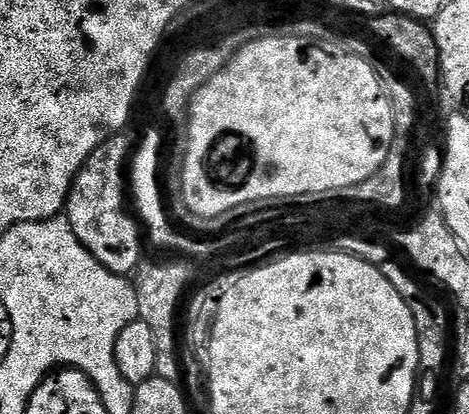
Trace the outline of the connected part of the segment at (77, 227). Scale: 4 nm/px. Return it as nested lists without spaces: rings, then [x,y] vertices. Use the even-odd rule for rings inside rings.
[[[127,133],[111,135],[104,143],[97,145],[89,161],[85,161],[71,182],[65,208],[65,217],[73,225],[73,233],[77,233],[81,245],[85,245],[85,249],[89,249],[89,253],[93,253],[93,257],[105,265],[105,269],[125,276],[130,276],[144,258],[141,227],[129,210],[129,187],[125,182],[132,155],[133,143],[131,147]]]

